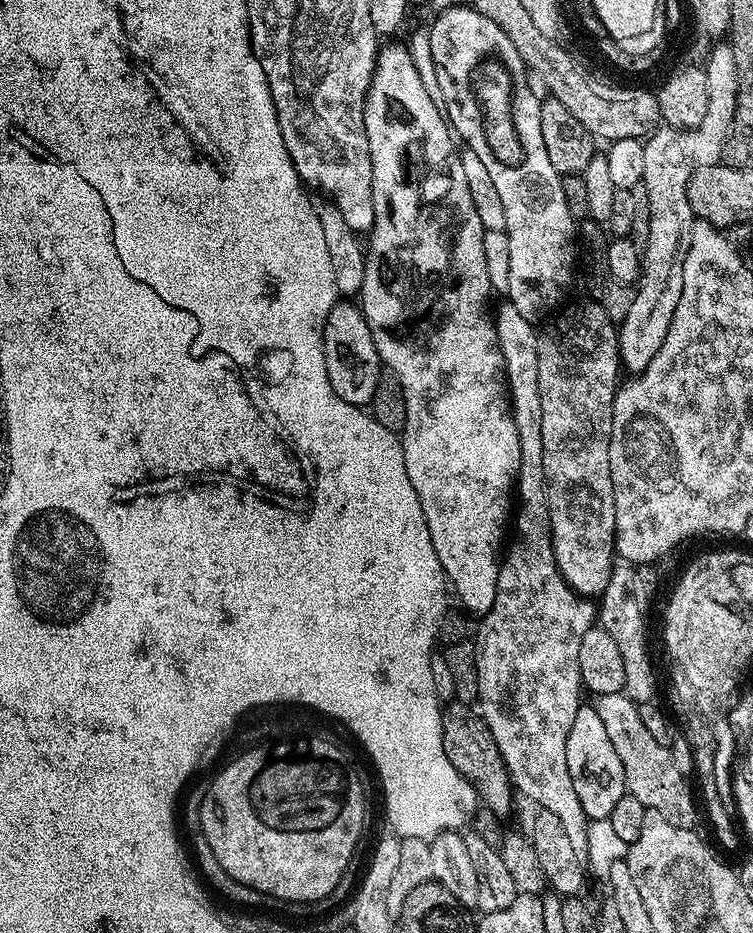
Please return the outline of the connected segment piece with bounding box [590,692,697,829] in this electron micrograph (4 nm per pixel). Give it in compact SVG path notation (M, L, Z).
M615 692L595 697L590 706L602 720L602 726L606 726L606 734L610 736L610 743L622 762L627 795L638 798L638 802L642 802L642 806L648 811L662 814L662 818L666 818L670 826L695 829L697 797L694 792L692 797L688 780L672 757L673 749L662 746L662 742L655 741L650 730L646 730L637 704L623 692Z

